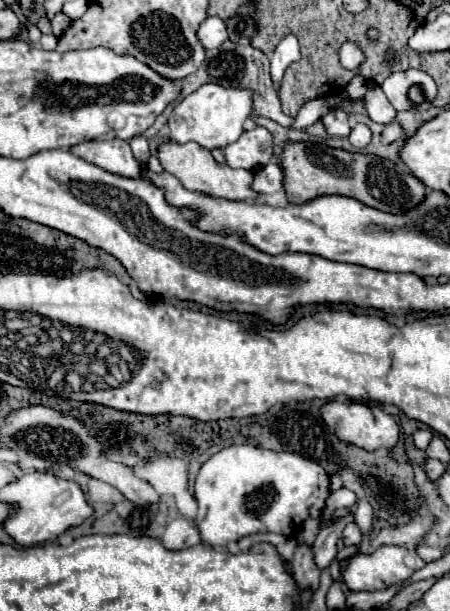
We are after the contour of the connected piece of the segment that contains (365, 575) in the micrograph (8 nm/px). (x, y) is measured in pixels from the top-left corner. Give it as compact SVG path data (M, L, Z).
M381 546L373 554L355 554L351 556L347 568L343 570L343 582L351 592L363 592L363 590L383 590L391 584L399 584L407 580L413 572L421 570L425 566L425 560L417 556L413 548L401 548L401 546Z

